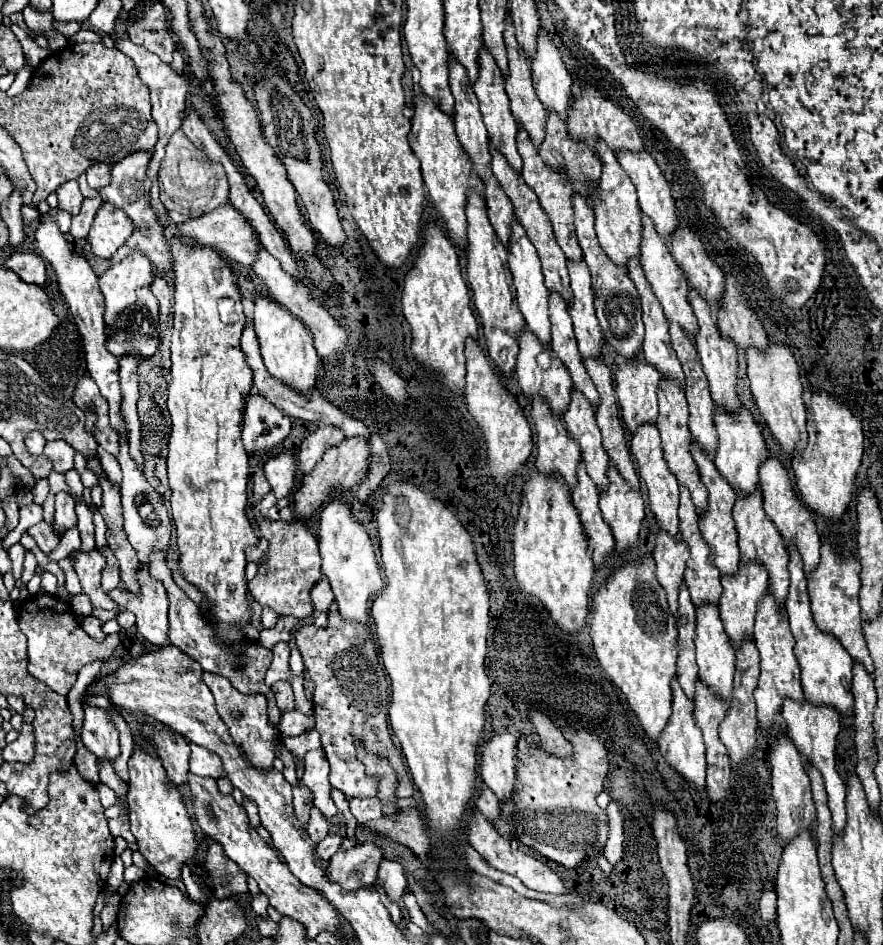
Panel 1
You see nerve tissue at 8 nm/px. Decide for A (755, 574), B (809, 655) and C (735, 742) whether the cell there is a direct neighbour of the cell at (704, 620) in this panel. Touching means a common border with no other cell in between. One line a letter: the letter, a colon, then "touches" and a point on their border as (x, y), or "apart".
A: touches (724, 628)
B: apart
C: touches (733, 677)

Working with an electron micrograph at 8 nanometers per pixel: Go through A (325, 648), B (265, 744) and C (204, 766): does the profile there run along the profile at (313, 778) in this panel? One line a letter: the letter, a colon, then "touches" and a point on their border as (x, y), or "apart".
A: touches (329, 766)
B: apart
C: apart

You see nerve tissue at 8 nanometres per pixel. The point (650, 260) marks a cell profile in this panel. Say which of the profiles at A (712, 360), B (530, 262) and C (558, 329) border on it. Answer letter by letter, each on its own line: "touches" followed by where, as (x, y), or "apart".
A: touches (693, 312)
B: apart
C: apart

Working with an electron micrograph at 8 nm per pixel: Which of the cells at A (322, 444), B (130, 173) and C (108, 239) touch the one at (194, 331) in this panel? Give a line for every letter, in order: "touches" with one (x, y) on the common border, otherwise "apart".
A: apart
B: touches (169, 255)
C: apart

